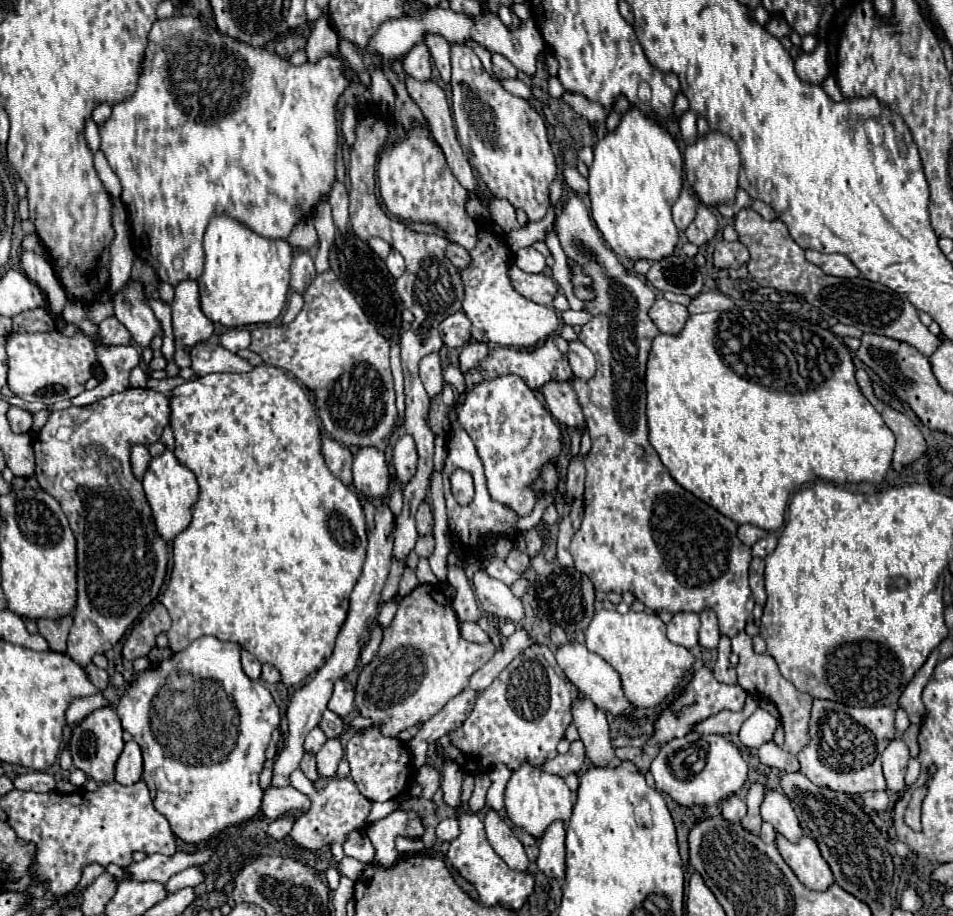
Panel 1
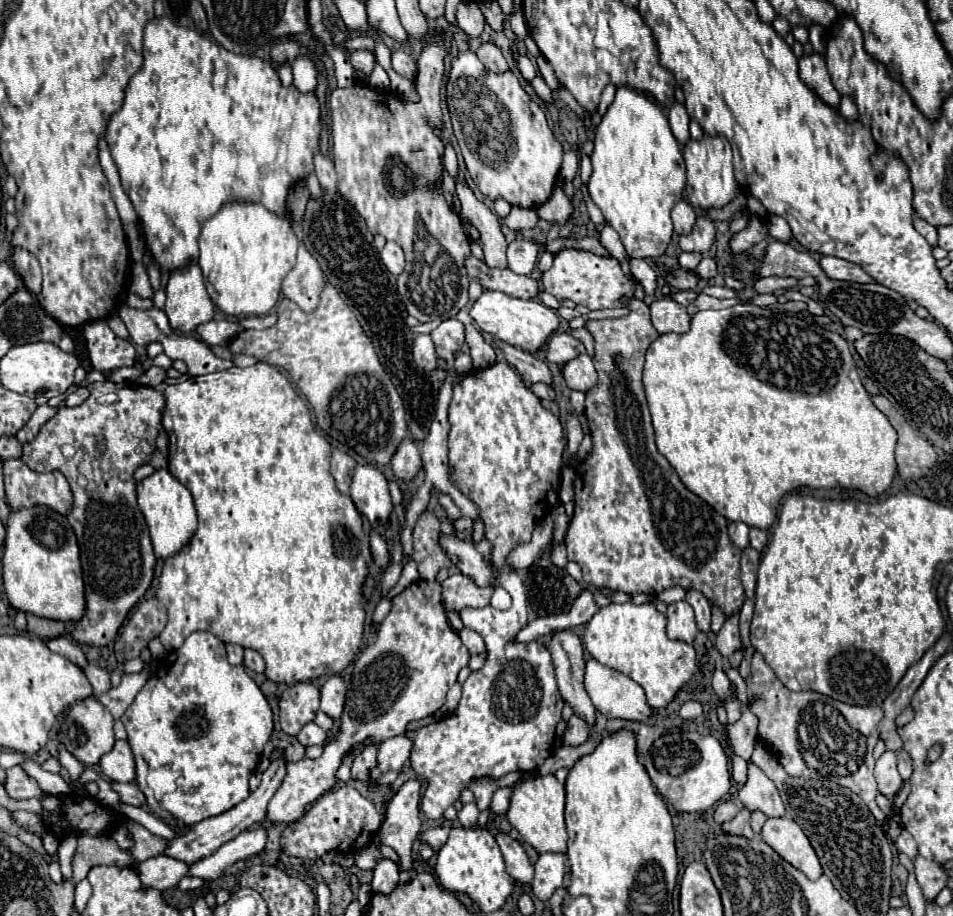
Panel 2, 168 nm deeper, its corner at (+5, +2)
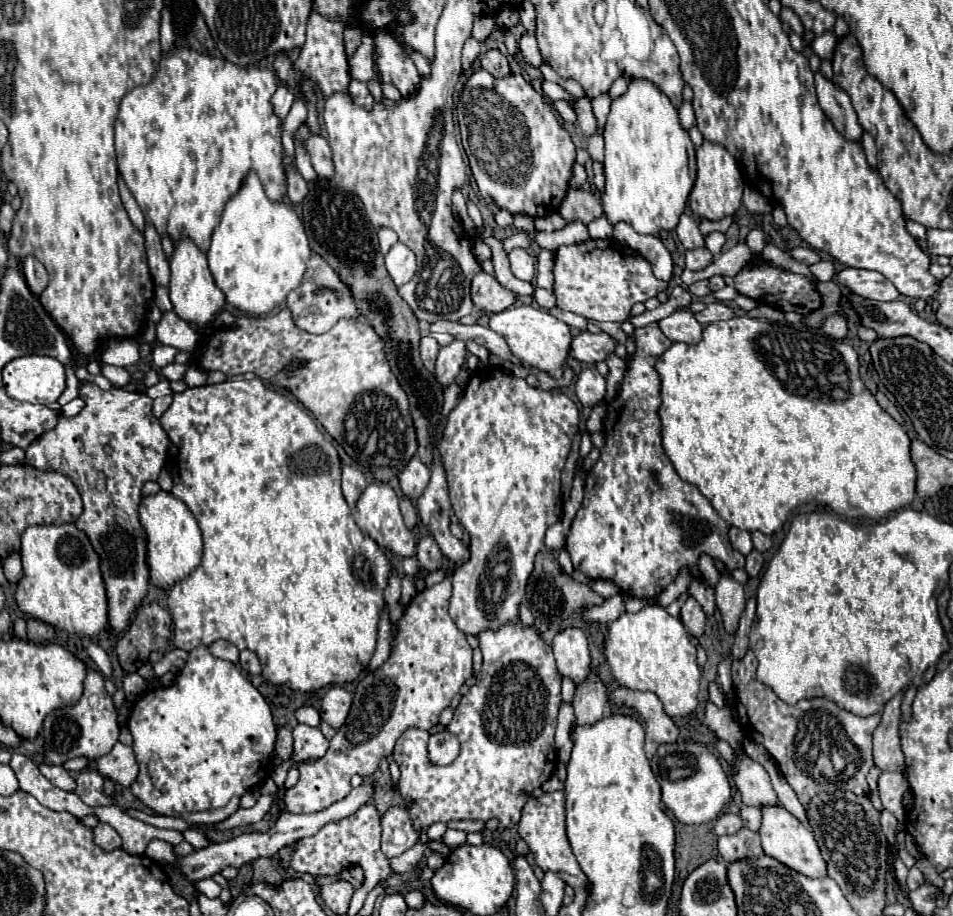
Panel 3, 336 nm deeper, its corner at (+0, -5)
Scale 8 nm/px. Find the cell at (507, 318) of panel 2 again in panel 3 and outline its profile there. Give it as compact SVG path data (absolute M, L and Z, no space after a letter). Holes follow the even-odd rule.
M512 306L508 310L490 314L488 326L496 334L504 336L512 354L518 356L524 364L544 370L556 378L562 376L562 368L564 368L564 360L568 358L572 334L570 334L570 328L558 318L554 318L550 312L542 308L534 308L534 306Z

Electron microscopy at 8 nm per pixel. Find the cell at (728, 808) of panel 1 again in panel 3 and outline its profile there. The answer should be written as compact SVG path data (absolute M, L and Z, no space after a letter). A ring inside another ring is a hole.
M722 814L722 816L716 820L714 830L716 830L718 836L722 836L722 834L734 834L734 832L738 832L742 826L744 826L744 824L742 824L742 818L740 818L738 814Z

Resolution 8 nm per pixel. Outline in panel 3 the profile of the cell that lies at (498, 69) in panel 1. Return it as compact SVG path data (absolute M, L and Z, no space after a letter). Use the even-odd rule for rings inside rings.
M488 50L480 56L480 64L484 70L488 70L496 78L504 78L510 74L510 66L506 56L500 50Z

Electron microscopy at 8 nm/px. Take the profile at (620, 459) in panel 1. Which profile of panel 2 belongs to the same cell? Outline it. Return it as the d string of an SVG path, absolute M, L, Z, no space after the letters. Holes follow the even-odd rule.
M631 299L627 301L627 307L631 309L627 317L587 321L587 329L595 337L593 361L599 373L599 383L585 393L585 417L593 437L593 451L575 469L575 513L565 537L567 557L581 567L585 583L593 587L609 587L629 595L639 591L657 595L663 589L681 585L683 589L701 591L729 615L729 611L739 611L745 601L745 591L739 579L741 549L735 547L727 535L727 519L691 493L681 483L671 463L655 447L641 373L645 353L659 333L651 325L649 307L643 301Z

